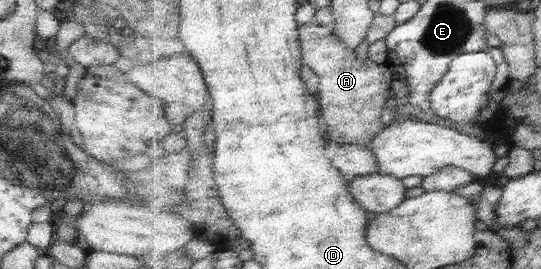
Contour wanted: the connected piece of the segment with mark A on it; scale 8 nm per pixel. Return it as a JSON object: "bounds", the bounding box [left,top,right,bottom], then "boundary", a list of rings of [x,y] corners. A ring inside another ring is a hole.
{"bounds":[299,21,392,147],"boundary":[[[315,21],[300,24],[299,35],[303,49],[302,63],[314,68],[322,78],[321,89],[316,96],[321,104],[322,122],[328,127],[326,137],[339,144],[368,147],[387,126],[381,117],[392,89],[392,71],[386,63],[359,58],[357,50],[342,42],[331,28],[318,25]]]}

